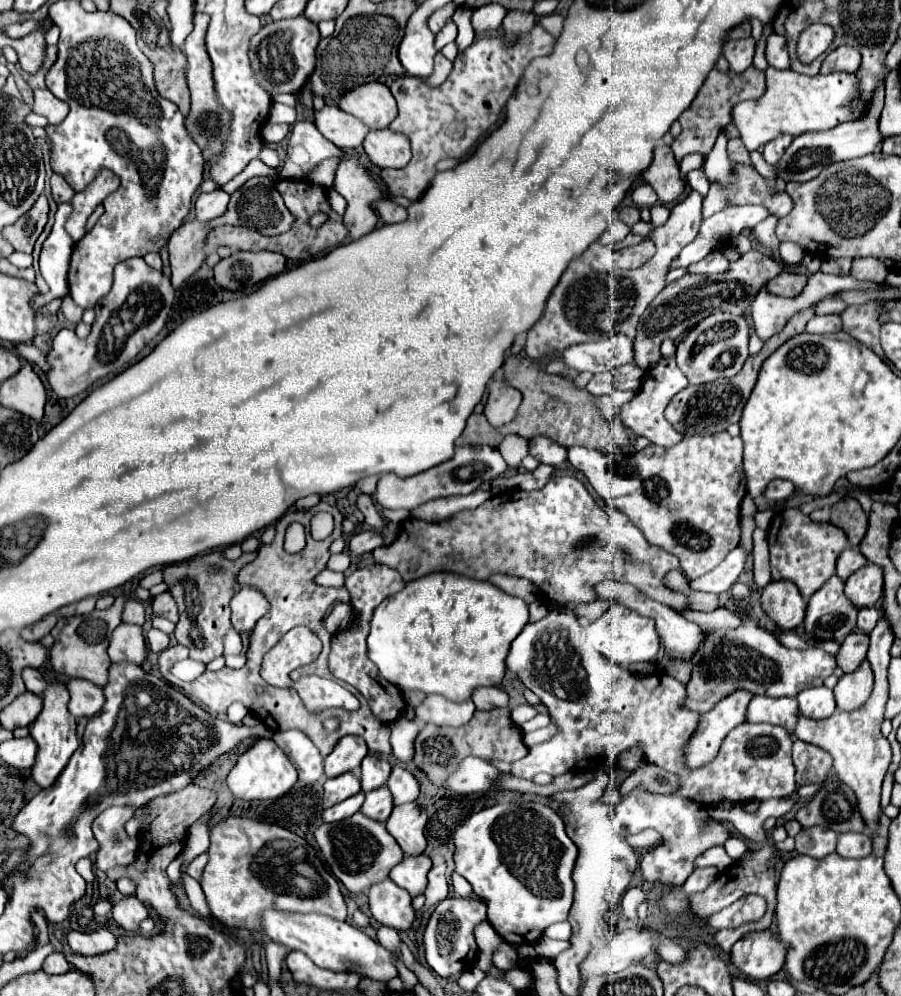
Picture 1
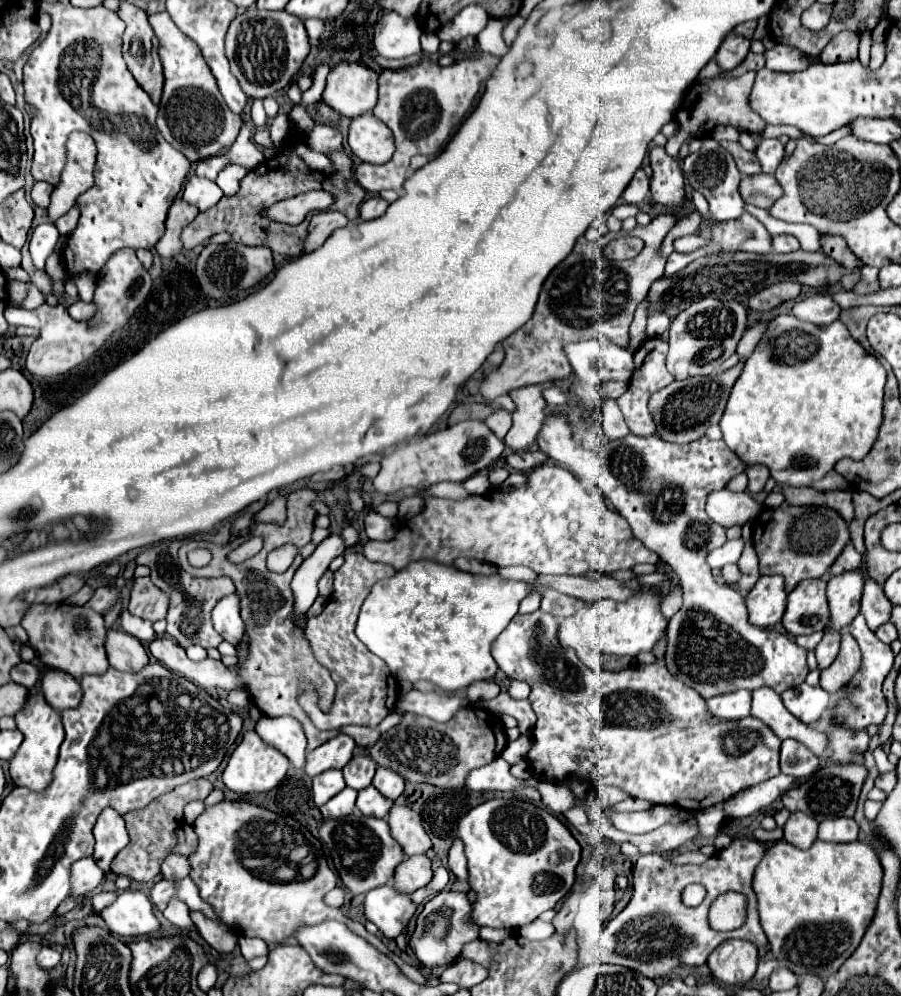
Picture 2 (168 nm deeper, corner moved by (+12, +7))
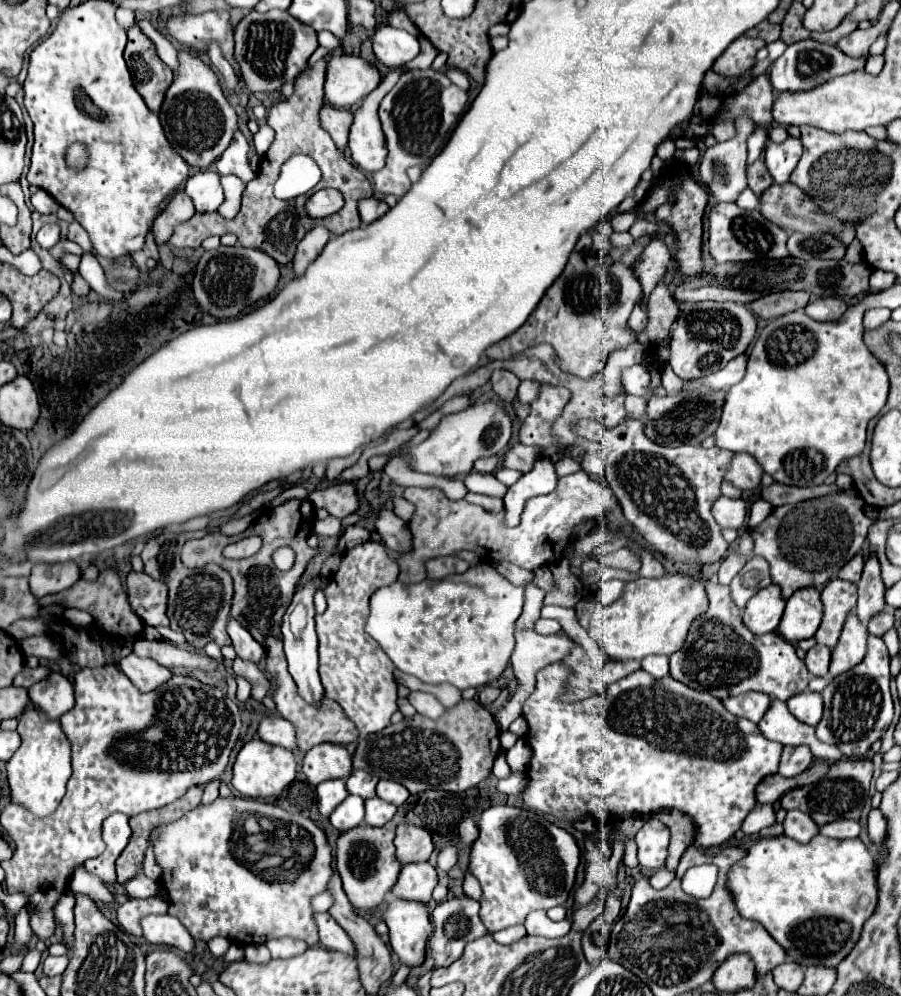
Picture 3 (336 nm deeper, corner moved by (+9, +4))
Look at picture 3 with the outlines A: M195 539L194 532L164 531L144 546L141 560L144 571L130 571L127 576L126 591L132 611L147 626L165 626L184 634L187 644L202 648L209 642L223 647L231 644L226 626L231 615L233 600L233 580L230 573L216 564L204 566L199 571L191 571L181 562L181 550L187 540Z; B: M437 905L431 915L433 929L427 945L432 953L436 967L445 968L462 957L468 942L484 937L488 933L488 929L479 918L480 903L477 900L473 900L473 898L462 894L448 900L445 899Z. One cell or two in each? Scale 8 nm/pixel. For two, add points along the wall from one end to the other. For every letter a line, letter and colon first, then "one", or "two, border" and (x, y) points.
A: two, border (142, 571), (162, 581), (167, 587), (166, 614), (169, 625)
B: one

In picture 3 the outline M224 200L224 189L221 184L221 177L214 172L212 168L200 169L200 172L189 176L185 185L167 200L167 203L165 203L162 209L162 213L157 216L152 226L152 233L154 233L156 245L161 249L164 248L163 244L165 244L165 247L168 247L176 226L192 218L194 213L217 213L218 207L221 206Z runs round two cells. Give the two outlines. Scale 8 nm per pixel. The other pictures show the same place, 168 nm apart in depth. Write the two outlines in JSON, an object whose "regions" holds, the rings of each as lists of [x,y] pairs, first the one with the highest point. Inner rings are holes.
{"regions":[[[[210,167],[189,176],[182,188],[192,199],[196,213],[217,213],[218,207],[225,200],[221,177]]],[[[183,188],[179,189],[165,203],[162,213],[157,216],[152,226],[154,240],[159,248],[169,246],[170,238],[174,235],[174,228],[192,218],[196,213],[192,199],[186,195]]]]}

